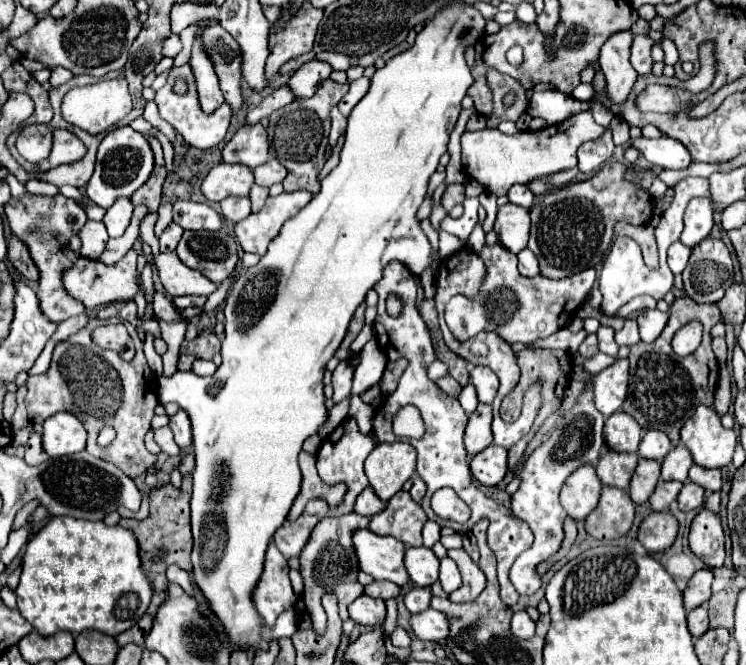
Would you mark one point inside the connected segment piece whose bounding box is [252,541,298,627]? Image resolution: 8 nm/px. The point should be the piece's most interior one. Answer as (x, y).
(273, 593)

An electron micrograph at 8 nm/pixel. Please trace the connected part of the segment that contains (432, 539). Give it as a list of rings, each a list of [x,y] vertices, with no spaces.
[[[428,521],[428,523],[424,525],[422,535],[424,535],[424,545],[426,545],[426,547],[432,547],[432,545],[440,539],[440,525],[434,523],[434,521]]]

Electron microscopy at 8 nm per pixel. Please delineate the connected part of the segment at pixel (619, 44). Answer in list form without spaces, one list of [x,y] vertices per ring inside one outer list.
[[[620,31],[614,33],[600,49],[600,69],[606,75],[608,81],[608,95],[614,103],[622,103],[638,73],[630,65],[630,45],[632,45],[632,31]]]

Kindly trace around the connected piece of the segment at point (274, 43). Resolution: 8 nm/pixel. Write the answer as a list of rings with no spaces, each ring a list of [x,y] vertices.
[[[304,1],[300,11],[288,23],[288,27],[284,31],[274,33],[274,37],[270,37],[270,55],[266,61],[266,81],[268,83],[278,75],[278,69],[286,61],[298,55],[304,55],[312,49],[314,37],[316,37],[323,16],[323,9],[312,7],[310,1]]]

